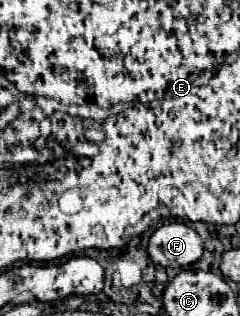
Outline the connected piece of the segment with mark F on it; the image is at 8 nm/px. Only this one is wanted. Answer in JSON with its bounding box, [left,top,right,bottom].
[148,223,204,267]

